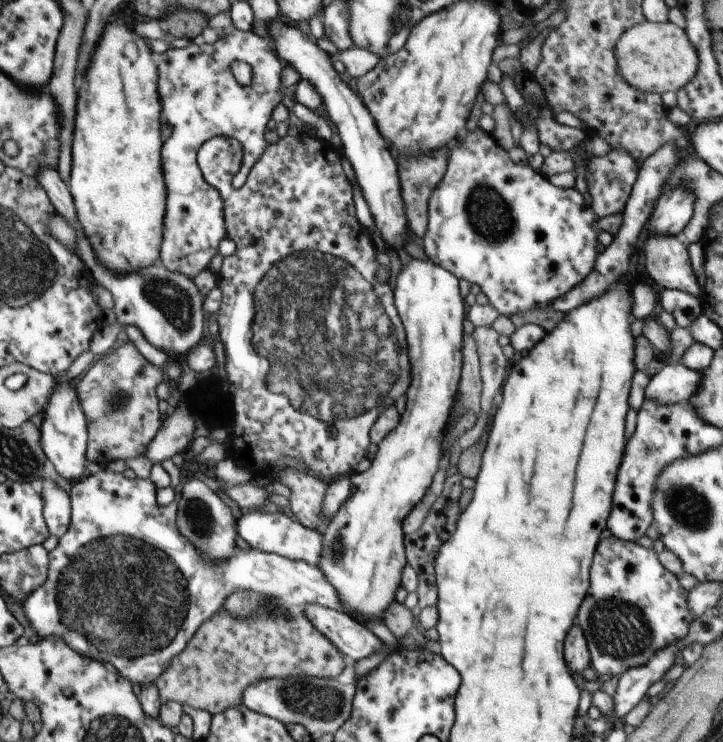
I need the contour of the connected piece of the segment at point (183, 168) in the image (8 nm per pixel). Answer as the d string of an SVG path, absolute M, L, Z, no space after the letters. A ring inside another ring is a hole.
M236 29L232 34L220 36L214 44L191 40L185 48L170 47L162 53L158 67L160 100L162 100L162 114L166 116L172 134L162 146L162 170L166 187L164 232L160 247L160 259L164 268L170 272L178 272L194 280L200 272L209 268L209 264L216 254L219 254L218 244L227 237L224 220L223 198L216 188L204 180L197 165L197 152L200 146L215 136L232 137L238 140L243 148L244 164L233 178L233 187L239 189L244 186L252 167L269 145L266 143L266 126L272 118L272 110L290 94L290 90L281 88L280 76L283 66L276 56L273 42L269 37L262 38L253 30L242 32ZM235 61L246 62L252 68L252 79L249 86L239 84L232 71L231 64Z

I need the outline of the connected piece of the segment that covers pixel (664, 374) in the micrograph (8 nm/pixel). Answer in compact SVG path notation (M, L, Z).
M681 362L663 364L645 388L644 398L672 406L672 404L688 405L693 393L702 382L702 373L688 370Z

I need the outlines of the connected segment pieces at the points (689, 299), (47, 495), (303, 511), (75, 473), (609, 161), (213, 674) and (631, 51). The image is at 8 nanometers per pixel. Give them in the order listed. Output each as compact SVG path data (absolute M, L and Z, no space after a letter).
M657 289L657 304L662 310L674 316L676 326L689 328L690 324L703 313L702 299L690 296L676 289Z
M51 480L42 482L43 518L49 534L62 538L70 526L71 502L69 494Z
M289 467L282 468L277 478L291 492L288 498L289 509L297 521L302 526L322 534L331 521L324 520L320 514L324 508L324 496L328 484L314 475Z
M70 382L56 384L54 391L48 398L41 422L41 445L50 466L54 467L57 474L66 478L68 482L75 483L84 474L86 462L86 440L88 440L88 422L80 406L77 389Z
M612 149L605 156L598 157L594 154L588 154L585 161L586 195L592 197L590 206L594 215L598 218L608 218L608 216L614 216L614 214L623 214L632 187L638 178L638 160L634 160L626 150Z
M278 602L276 606L279 607L272 608L272 612L258 608L256 614L248 618L232 618L220 609L201 624L187 647L156 679L162 704L176 701L215 715L242 703L244 690L260 680L290 676L336 678L345 667L338 648L322 636L304 614L300 613L294 620L287 608Z
M645 19L631 26L616 42L614 56L626 84L647 93L676 93L696 76L699 64L685 29L670 21L656 24Z

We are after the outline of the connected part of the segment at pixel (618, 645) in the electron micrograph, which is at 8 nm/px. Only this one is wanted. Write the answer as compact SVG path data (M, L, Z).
M608 534L606 536L608 538L600 540L594 552L588 596L580 604L580 610L576 614L576 624L582 628L584 638L588 640L588 648L592 654L591 667L597 675L620 676L630 668L646 664L656 652L664 650L674 640L676 642L684 640L695 618L692 618L692 612L688 608L689 590L684 589L676 575L660 563L653 549Z

